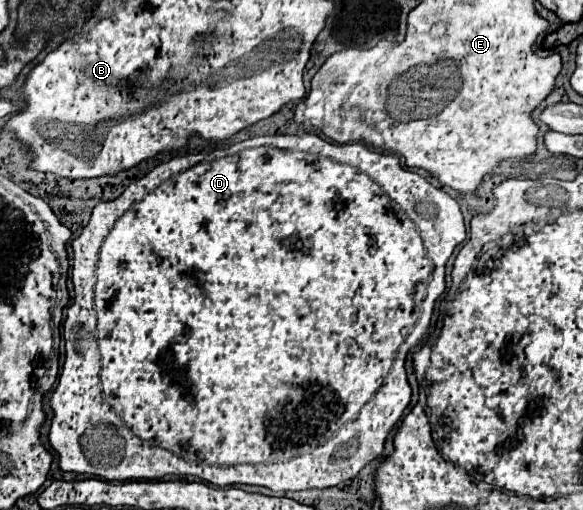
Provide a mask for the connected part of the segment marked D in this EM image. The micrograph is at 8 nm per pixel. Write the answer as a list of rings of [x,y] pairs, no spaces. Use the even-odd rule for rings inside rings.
[[[315,133],[264,135],[255,136],[227,148],[218,147],[211,153],[176,156],[167,163],[161,163],[139,181],[133,181],[117,199],[95,205],[89,225],[81,231],[79,237],[71,241],[71,249],[73,249],[71,281],[75,287],[75,297],[67,309],[67,317],[63,323],[65,363],[59,375],[57,389],[49,397],[53,417],[51,417],[51,429],[47,439],[49,439],[49,445],[59,455],[59,469],[87,473],[109,481],[161,479],[165,475],[195,475],[215,487],[229,487],[229,485],[243,483],[243,485],[267,487],[271,491],[327,489],[355,477],[369,461],[383,455],[383,443],[389,431],[401,419],[403,411],[411,401],[411,387],[405,375],[405,357],[429,331],[435,299],[445,291],[445,263],[451,257],[453,249],[465,239],[465,235],[467,233],[463,225],[463,215],[459,211],[457,201],[451,195],[433,187],[419,173],[403,169],[397,155],[369,149],[363,143],[333,145],[331,141],[321,139]],[[87,433],[89,433],[89,455],[83,443]]]

